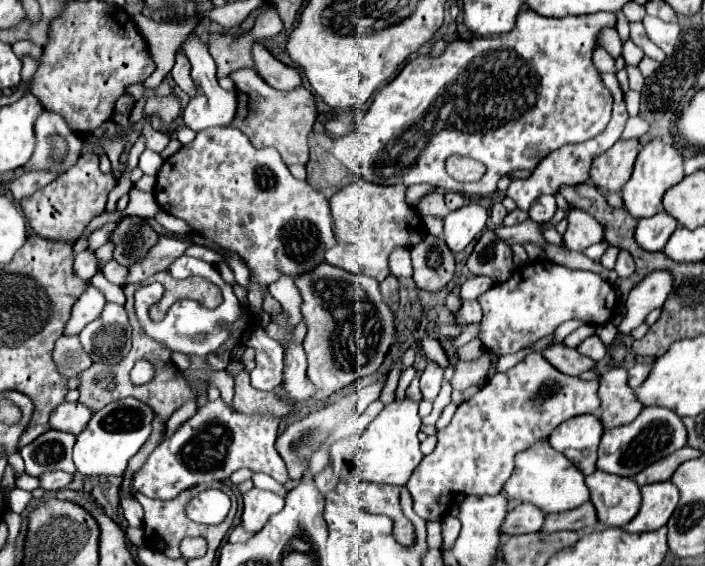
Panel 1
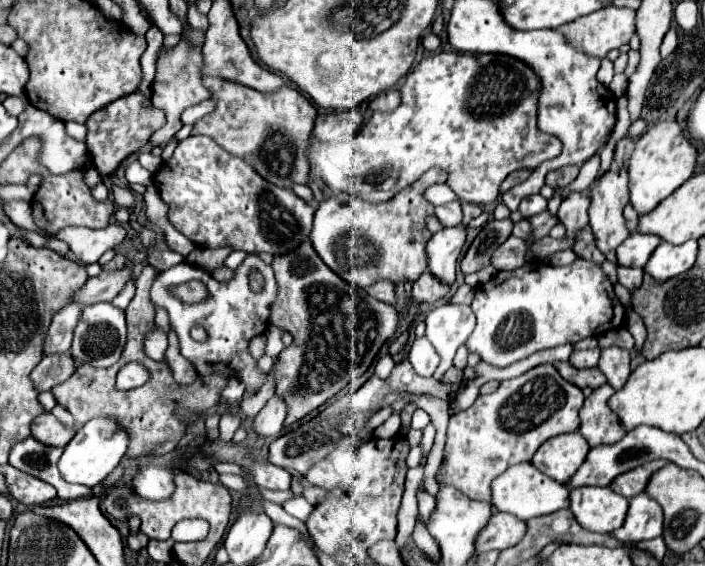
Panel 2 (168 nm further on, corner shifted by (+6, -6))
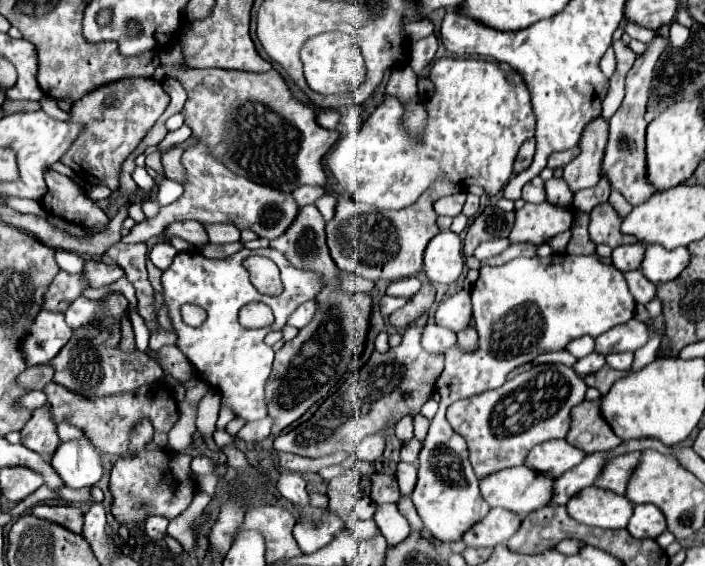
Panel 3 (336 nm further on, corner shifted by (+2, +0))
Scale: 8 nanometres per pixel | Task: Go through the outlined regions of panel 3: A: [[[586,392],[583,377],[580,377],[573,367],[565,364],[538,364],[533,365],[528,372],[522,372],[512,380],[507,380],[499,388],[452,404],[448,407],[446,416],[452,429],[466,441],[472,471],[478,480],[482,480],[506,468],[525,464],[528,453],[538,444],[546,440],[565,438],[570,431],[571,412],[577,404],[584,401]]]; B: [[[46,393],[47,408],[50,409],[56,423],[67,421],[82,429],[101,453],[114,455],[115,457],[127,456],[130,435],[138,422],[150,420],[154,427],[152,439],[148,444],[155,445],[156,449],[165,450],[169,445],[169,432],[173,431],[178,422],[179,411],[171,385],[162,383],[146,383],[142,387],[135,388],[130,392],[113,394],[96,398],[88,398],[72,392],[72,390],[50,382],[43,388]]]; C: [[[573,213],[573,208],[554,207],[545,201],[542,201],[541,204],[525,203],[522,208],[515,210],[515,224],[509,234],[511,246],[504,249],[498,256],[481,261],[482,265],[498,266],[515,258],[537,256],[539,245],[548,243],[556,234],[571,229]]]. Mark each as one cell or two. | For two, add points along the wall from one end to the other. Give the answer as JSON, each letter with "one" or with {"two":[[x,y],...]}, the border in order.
{"A":"one","B":"one","C":{"two":[[511,244],[527,241],[538,245]]}}

